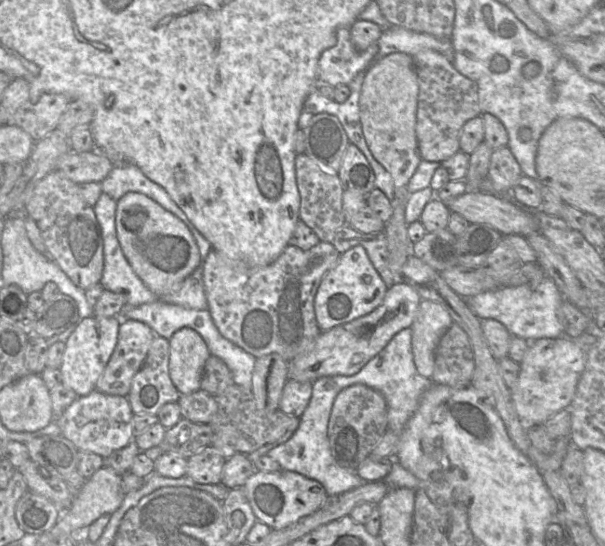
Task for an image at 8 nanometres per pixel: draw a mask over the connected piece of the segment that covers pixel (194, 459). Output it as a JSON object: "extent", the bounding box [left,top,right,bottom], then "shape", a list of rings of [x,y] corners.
{"extent":[186,446,225,484],"shape":[[[207,446],[187,459],[186,476],[199,484],[220,484],[225,461],[217,449]]]}

